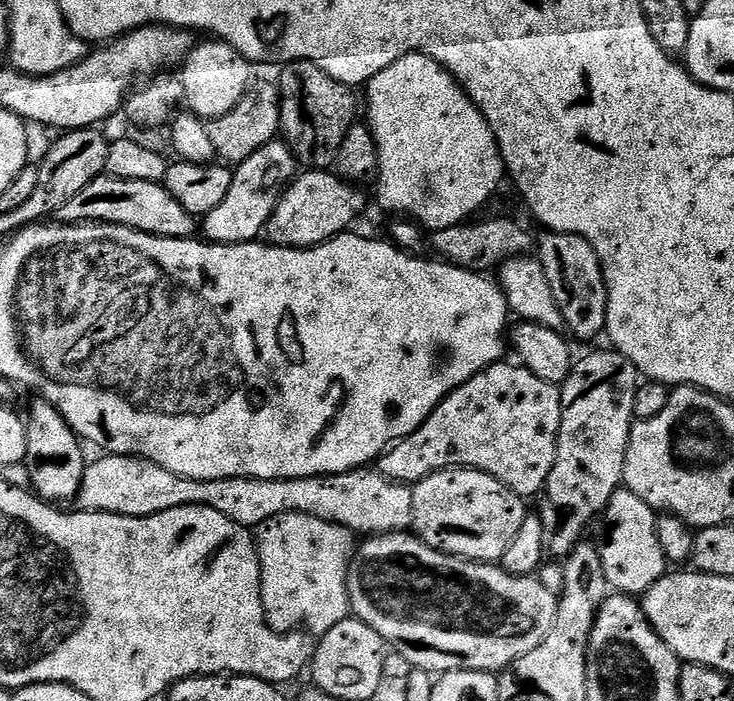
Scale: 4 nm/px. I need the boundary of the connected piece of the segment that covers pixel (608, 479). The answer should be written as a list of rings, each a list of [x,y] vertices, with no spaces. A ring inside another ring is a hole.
[[[592,352],[575,361],[572,372],[564,380],[560,388],[560,405],[562,406],[562,422],[556,443],[556,461],[550,470],[548,480],[544,483],[543,495],[548,496],[548,504],[552,508],[539,509],[538,515],[544,522],[546,548],[553,557],[566,558],[585,539],[584,531],[592,524],[592,519],[603,513],[610,498],[624,482],[626,466],[626,450],[630,442],[630,434],[634,423],[634,394],[642,377],[636,371],[634,362],[621,352]]]

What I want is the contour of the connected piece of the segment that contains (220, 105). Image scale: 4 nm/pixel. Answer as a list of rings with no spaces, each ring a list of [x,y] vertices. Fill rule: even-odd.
[[[223,42],[211,43],[197,43],[188,53],[179,73],[180,81],[184,83],[184,104],[192,115],[205,121],[234,110],[234,106],[238,106],[238,102],[248,92],[254,80],[253,65],[241,52]]]

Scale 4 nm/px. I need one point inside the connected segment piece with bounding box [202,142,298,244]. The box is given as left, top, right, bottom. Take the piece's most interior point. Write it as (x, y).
(257, 185)

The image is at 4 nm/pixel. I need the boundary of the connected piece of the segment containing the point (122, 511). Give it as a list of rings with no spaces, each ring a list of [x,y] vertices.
[[[111,454],[101,455],[101,460],[96,460],[87,465],[84,469],[84,477],[80,482],[80,488],[74,499],[74,504],[81,512],[105,512],[106,514],[118,514],[119,516],[129,516],[130,518],[142,518],[143,516],[153,516],[159,512],[166,510],[174,510],[178,506],[206,506],[210,510],[218,510],[218,514],[226,514],[226,518],[230,518],[230,522],[238,522],[243,528],[252,530],[262,522],[266,522],[270,518],[274,518],[278,514],[286,514],[287,512],[297,512],[298,514],[310,514],[314,518],[322,518],[331,524],[337,524],[343,528],[348,528],[354,534],[361,532],[361,537],[385,536],[391,532],[408,532],[412,527],[412,519],[414,518],[414,498],[412,497],[412,488],[407,484],[401,484],[399,480],[391,480],[382,475],[378,470],[371,467],[355,468],[352,472],[343,472],[342,474],[330,474],[329,476],[307,476],[306,478],[290,478],[289,480],[255,480],[254,478],[226,478],[225,480],[195,480],[194,478],[182,478],[178,474],[170,474],[170,470],[166,470],[162,466],[158,466],[149,460],[143,460],[141,456],[114,456]]]

